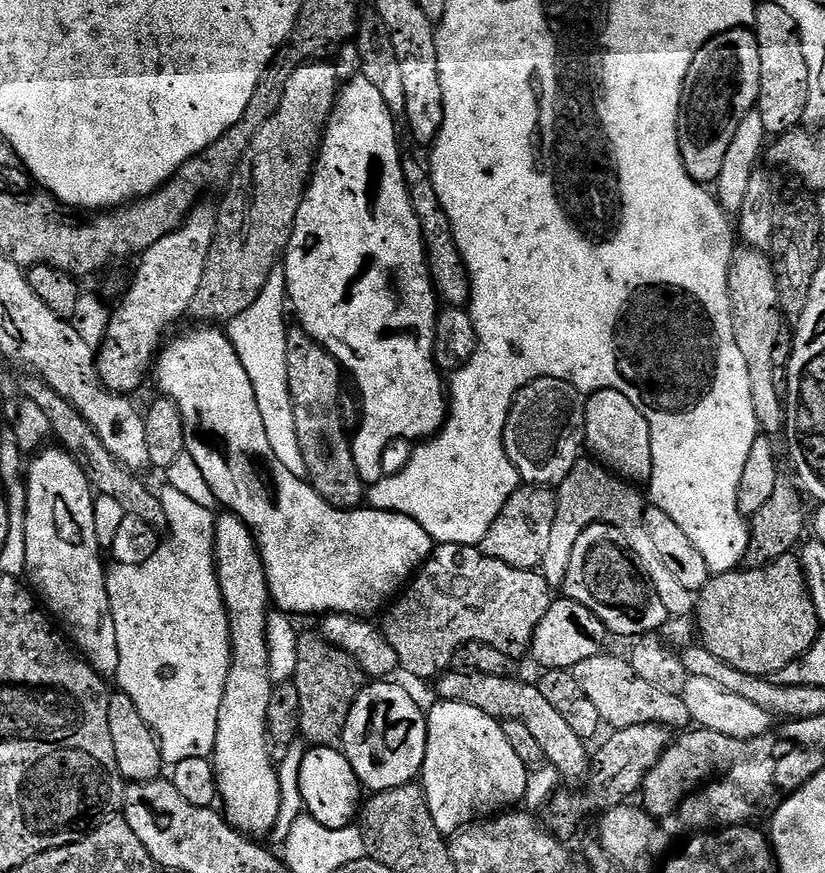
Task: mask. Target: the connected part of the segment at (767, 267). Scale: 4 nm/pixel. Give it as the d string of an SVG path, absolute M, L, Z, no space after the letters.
M740 246L733 251L732 265L728 271L728 293L732 299L732 317L734 318L734 338L738 338L738 347L742 349L742 358L746 362L746 370L750 370L750 394L754 397L754 414L759 431L773 438L783 437L786 432L786 404L782 399L782 388L776 385L778 368L774 364L773 355L776 343L782 339L781 308L779 304L780 280L777 269L772 268L773 261L767 251Z

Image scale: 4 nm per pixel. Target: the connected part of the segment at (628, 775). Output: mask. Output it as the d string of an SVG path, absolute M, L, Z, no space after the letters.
M662 724L626 726L615 729L611 735L597 752L595 749L591 757L590 775L583 785L585 788L581 792L557 791L543 809L543 823L561 842L568 842L579 830L584 816L591 812L603 814L610 808L617 808L620 804L631 801L632 795L641 791L646 774L659 762L674 740L673 733Z

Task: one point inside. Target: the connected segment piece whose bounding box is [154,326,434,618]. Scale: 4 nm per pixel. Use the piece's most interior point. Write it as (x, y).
(349, 561)

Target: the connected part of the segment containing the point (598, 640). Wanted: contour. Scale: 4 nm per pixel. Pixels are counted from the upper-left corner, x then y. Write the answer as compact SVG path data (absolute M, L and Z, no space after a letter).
M562 596L553 599L550 610L546 612L544 618L538 624L532 639L532 647L530 649L531 659L535 659L542 667L541 669L552 671L554 669L562 669L569 671L578 662L584 662L587 658L599 656L603 653L606 638L609 639L610 633L608 628L600 618L592 610L586 609L581 603L574 602L572 599Z

